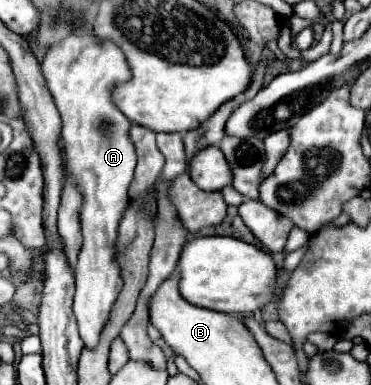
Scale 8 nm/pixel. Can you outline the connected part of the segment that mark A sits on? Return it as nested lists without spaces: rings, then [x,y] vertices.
[[[93,34],[61,40],[47,52],[41,70],[63,120],[65,166],[71,182],[75,182],[75,188],[83,198],[79,210],[83,248],[75,266],[77,290],[73,298],[73,314],[83,344],[95,348],[111,306],[123,286],[119,260],[115,258],[115,234],[119,230],[119,218],[123,218],[123,212],[129,206],[129,184],[137,162],[135,146],[129,138],[131,122],[111,102],[109,86],[129,80],[131,72],[123,52],[113,42],[97,42]]]

